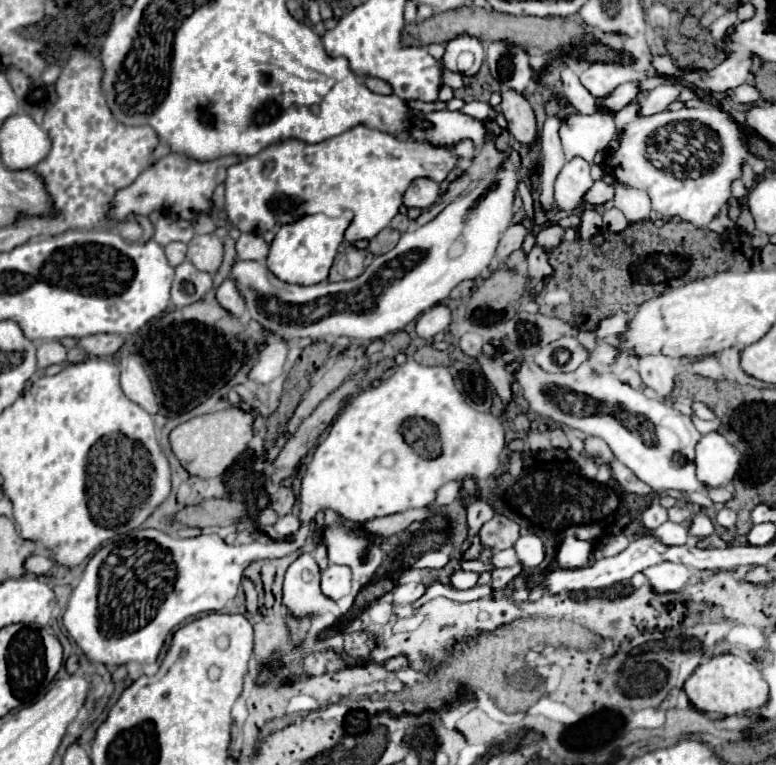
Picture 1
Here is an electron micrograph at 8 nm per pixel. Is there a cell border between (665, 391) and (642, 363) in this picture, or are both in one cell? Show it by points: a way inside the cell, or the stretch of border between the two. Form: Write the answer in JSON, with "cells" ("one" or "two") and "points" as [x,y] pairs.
{"cells":"one","points":[[651,364]]}

